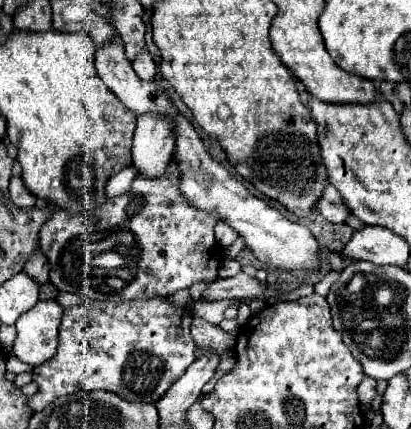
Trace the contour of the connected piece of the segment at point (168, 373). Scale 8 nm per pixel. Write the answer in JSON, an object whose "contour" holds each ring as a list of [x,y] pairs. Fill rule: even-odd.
{"contour":[[[160,296],[150,298],[150,300],[134,300],[134,302],[120,302],[120,304],[116,304],[116,302],[114,304],[110,304],[110,302],[88,302],[84,306],[68,308],[64,312],[64,318],[62,318],[62,324],[60,324],[56,356],[34,370],[34,382],[38,384],[38,392],[30,398],[30,410],[38,412],[44,406],[48,406],[50,402],[54,402],[54,398],[60,398],[60,396],[66,396],[66,394],[72,394],[72,392],[78,392],[78,390],[110,390],[110,392],[114,392],[120,398],[126,398],[130,402],[150,402],[150,404],[156,402],[186,372],[186,368],[196,360],[196,346],[190,338],[190,322],[192,322],[192,314],[190,314],[188,308],[172,306],[172,304],[166,302],[166,298],[160,298]]]}

